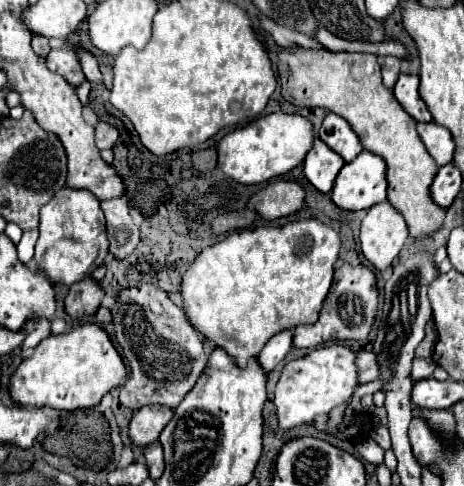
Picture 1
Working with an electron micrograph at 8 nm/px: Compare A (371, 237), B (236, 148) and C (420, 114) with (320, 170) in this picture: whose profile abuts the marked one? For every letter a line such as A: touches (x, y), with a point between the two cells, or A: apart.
A: apart
B: touches (309, 150)
C: apart

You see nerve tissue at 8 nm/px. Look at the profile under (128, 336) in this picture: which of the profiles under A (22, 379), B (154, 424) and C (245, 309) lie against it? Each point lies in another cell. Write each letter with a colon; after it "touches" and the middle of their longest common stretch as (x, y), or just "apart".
A: touches (126, 369)
B: touches (153, 404)
C: touches (190, 324)

